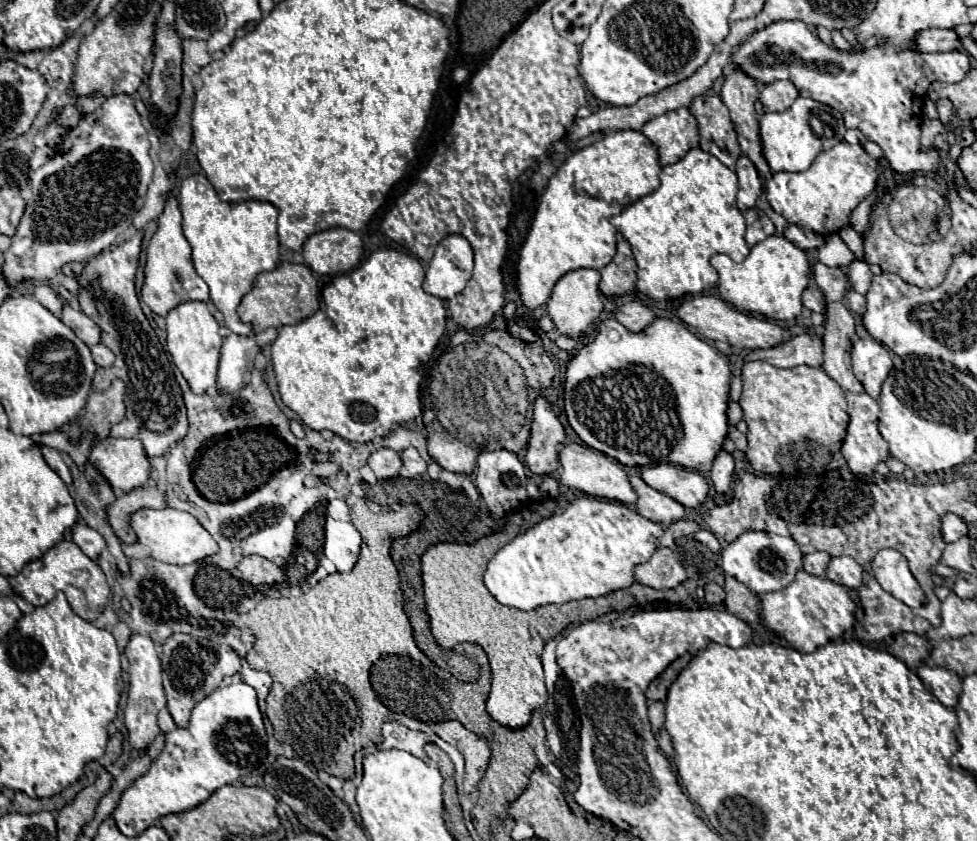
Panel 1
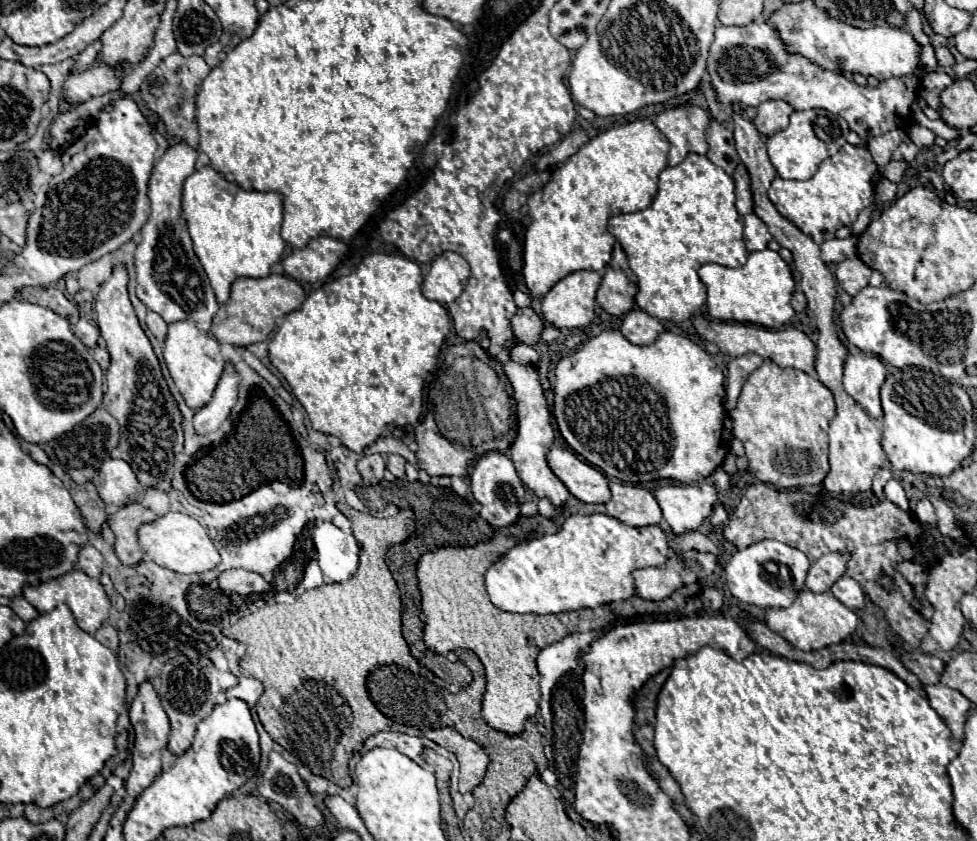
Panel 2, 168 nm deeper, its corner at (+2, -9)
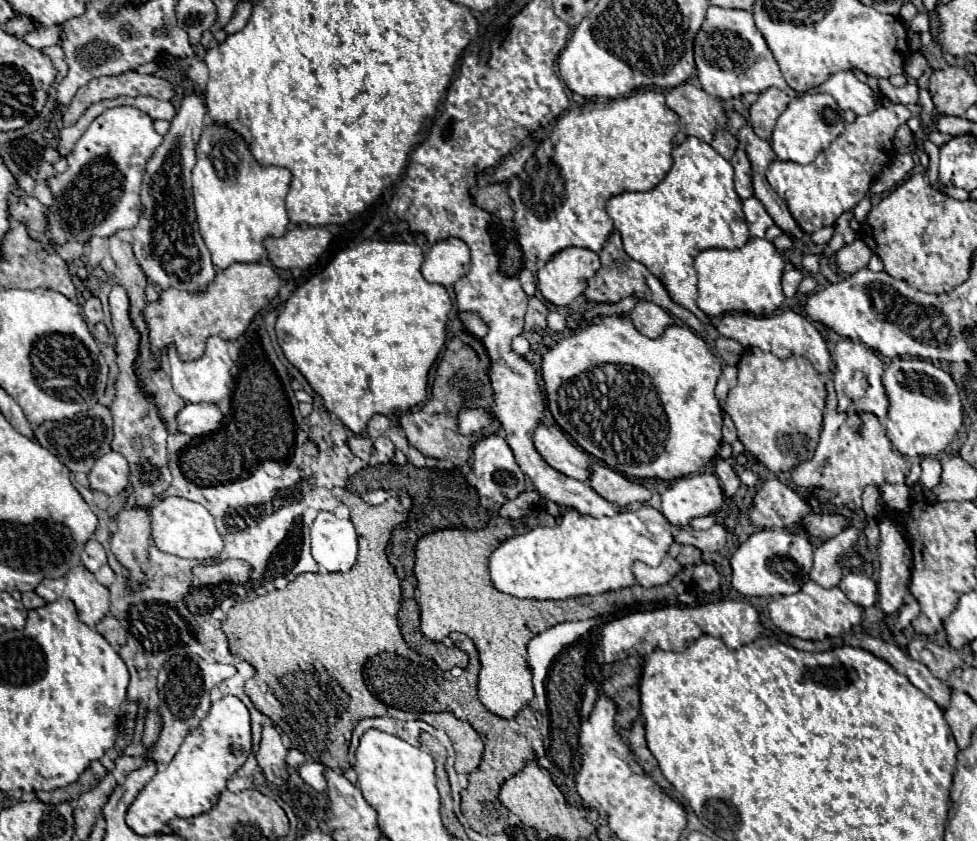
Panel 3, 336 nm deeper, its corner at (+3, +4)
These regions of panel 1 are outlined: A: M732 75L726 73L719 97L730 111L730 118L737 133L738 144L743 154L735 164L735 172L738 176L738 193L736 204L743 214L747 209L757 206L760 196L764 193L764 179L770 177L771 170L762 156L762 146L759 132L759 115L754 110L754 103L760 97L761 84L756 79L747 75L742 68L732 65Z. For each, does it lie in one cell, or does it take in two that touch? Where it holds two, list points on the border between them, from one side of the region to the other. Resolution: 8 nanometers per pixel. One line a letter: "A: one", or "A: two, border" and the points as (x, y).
A: two, border (743, 154), (749, 158), (763, 179)

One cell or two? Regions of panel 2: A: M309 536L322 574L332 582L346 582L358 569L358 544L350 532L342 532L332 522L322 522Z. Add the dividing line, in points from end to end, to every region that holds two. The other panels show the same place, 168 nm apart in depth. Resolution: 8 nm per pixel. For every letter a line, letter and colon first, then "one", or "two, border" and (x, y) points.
A: one

